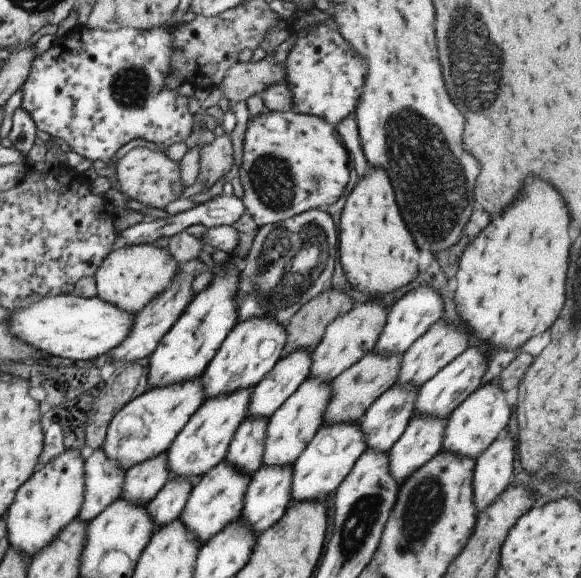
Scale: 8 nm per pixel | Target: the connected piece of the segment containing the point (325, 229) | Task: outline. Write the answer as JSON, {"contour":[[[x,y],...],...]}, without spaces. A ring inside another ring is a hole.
{"contour":[[[319,209],[258,227],[245,268],[238,274],[236,322],[264,315],[285,324],[302,304],[328,285],[338,251],[337,235],[330,214]]]}

